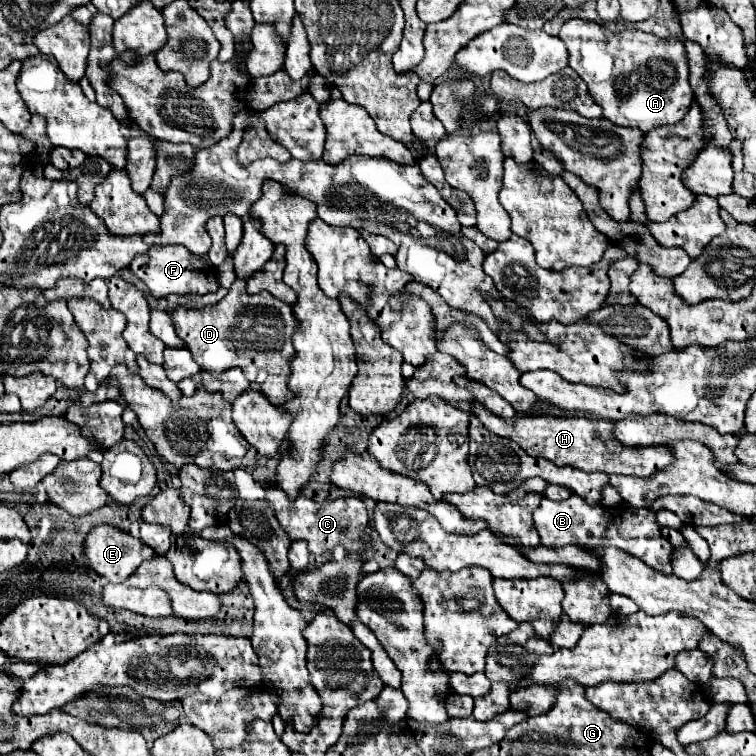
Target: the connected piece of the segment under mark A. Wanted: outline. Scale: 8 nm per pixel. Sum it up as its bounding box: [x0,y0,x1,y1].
[559,21,695,133]

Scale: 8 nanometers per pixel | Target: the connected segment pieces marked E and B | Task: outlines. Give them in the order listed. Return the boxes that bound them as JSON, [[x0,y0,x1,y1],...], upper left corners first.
[[85,525,143,583],[535,495,671,575]]

